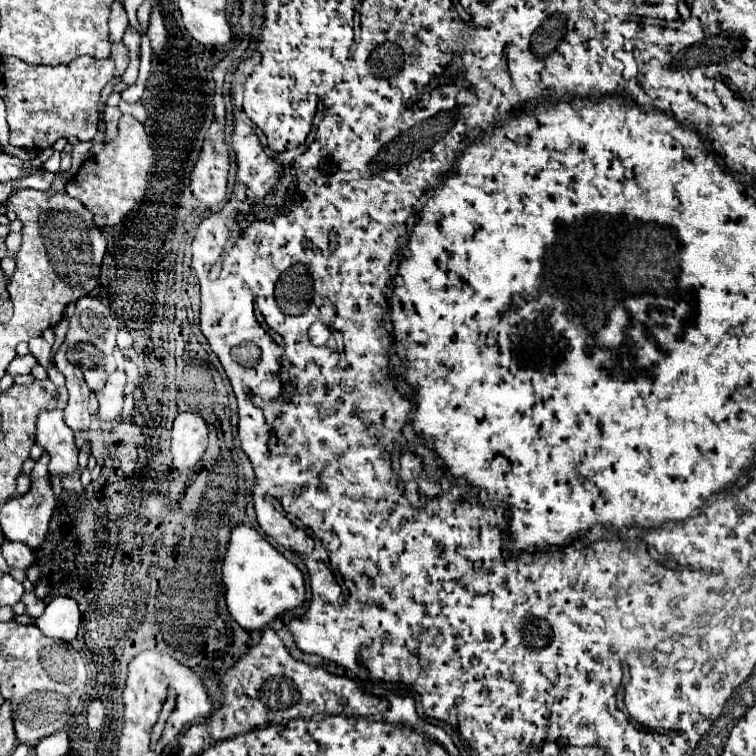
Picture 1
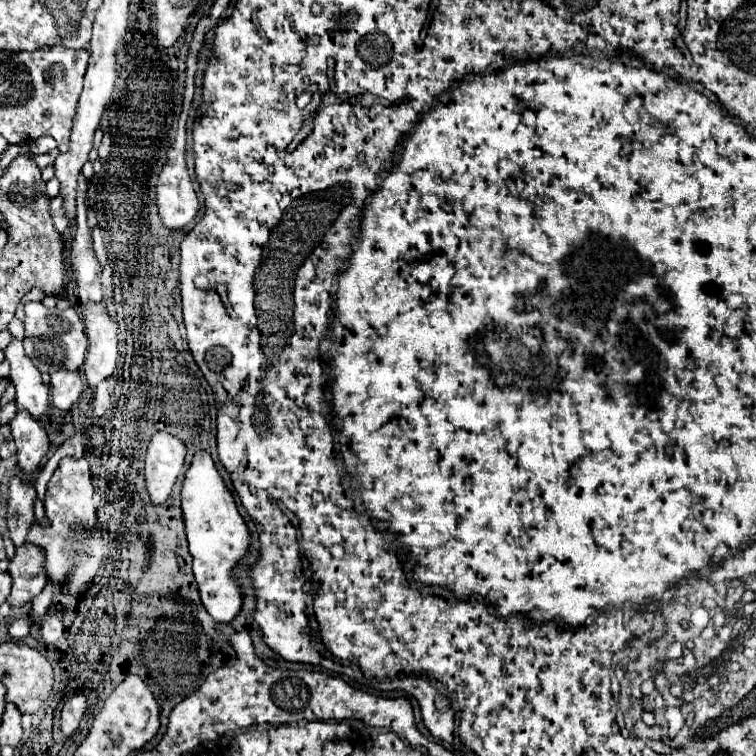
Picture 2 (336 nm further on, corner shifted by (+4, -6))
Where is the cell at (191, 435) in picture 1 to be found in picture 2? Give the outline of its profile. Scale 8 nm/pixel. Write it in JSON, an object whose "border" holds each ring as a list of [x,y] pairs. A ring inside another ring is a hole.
{"border":[[[159,431],[151,437],[145,457],[145,485],[155,505],[165,503],[171,495],[173,483],[183,469],[185,455],[187,449],[177,437],[165,431]]]}

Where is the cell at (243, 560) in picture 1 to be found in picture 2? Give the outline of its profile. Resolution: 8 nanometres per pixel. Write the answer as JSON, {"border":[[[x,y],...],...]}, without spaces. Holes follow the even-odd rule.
{"border":[[[207,451],[193,455],[181,489],[181,509],[187,533],[189,553],[193,557],[193,575],[199,585],[199,597],[215,621],[231,621],[241,611],[241,591],[231,577],[231,569],[249,549],[249,531],[237,511],[235,499],[225,487],[215,463]]]}

